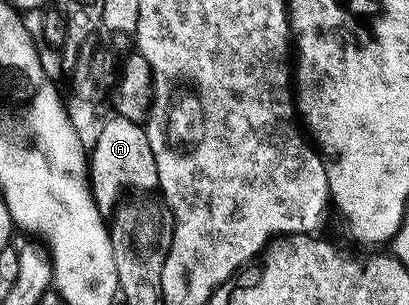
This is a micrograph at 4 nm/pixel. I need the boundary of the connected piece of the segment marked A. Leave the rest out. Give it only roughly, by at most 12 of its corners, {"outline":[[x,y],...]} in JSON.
{"outline":[[113,116],[90,147],[92,198],[101,212],[123,186],[155,191],[148,131]]}

